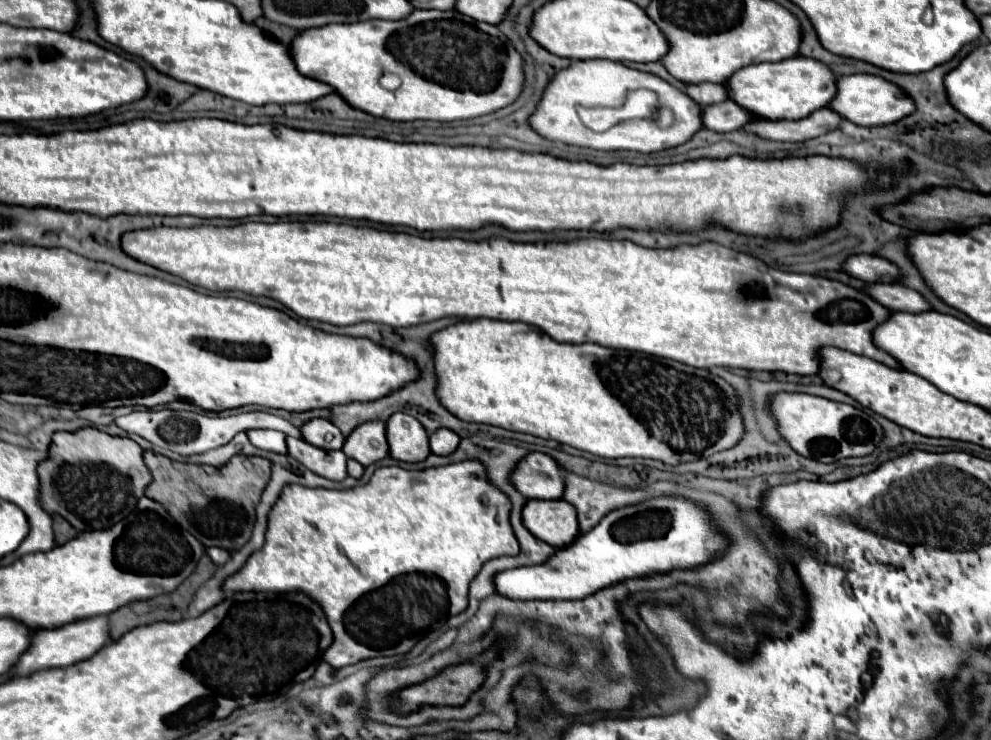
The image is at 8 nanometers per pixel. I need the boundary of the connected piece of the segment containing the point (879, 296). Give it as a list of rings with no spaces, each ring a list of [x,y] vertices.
[[[871,283],[863,291],[869,293],[869,297],[873,297],[875,301],[881,301],[885,309],[911,311],[911,313],[921,313],[931,309],[929,303],[917,291],[897,283]]]

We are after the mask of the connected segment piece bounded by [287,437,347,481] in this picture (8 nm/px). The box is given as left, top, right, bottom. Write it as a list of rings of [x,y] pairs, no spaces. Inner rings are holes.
[[[287,437],[287,447],[289,455],[301,461],[309,471],[331,481],[343,481],[347,477],[347,457],[343,451],[325,451],[295,437]]]

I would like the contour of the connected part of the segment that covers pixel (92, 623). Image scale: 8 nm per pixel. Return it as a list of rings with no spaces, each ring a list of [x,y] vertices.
[[[97,615],[87,621],[73,621],[71,625],[65,625],[61,629],[43,629],[33,635],[31,647],[19,659],[15,673],[17,675],[31,675],[41,669],[69,667],[77,661],[83,661],[85,657],[91,657],[107,643],[109,643],[109,617],[107,615]]]

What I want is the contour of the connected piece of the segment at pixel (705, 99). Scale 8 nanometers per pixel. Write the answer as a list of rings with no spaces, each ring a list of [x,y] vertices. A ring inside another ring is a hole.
[[[699,83],[699,85],[687,85],[683,89],[693,101],[699,105],[713,105],[727,99],[727,91],[719,83]]]

